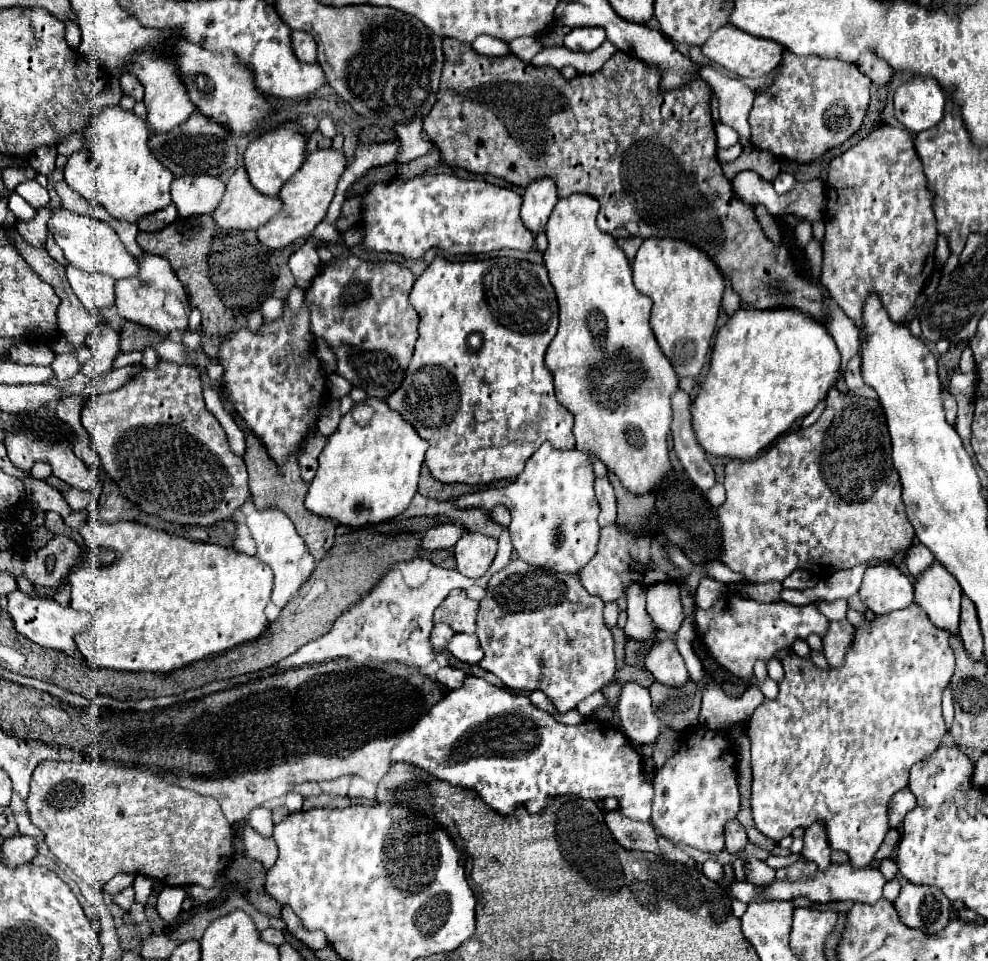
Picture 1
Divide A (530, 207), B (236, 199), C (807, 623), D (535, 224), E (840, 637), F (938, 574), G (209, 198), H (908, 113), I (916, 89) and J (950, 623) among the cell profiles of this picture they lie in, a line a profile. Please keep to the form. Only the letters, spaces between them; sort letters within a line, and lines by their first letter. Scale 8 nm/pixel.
A D
B
C
E
F J
G
H I

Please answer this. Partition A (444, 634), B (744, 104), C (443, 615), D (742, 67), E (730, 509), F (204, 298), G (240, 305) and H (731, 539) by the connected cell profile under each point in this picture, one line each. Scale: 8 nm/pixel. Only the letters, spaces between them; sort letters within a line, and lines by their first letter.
A
B
C
D
E H
F G

